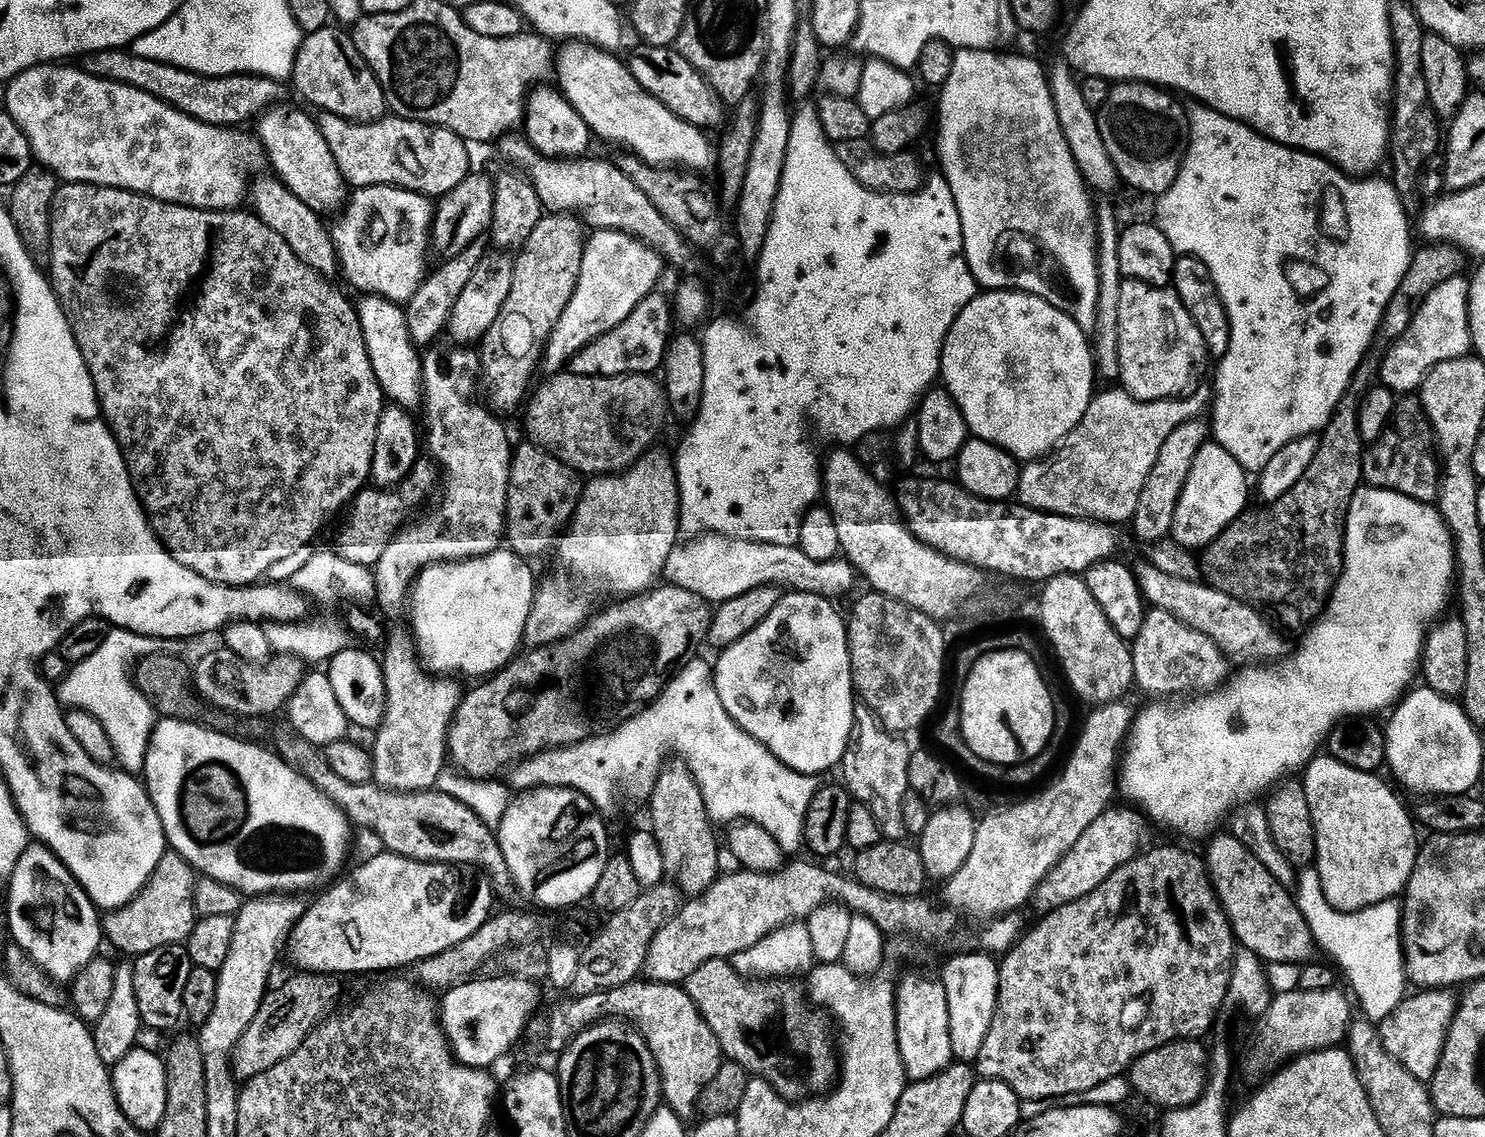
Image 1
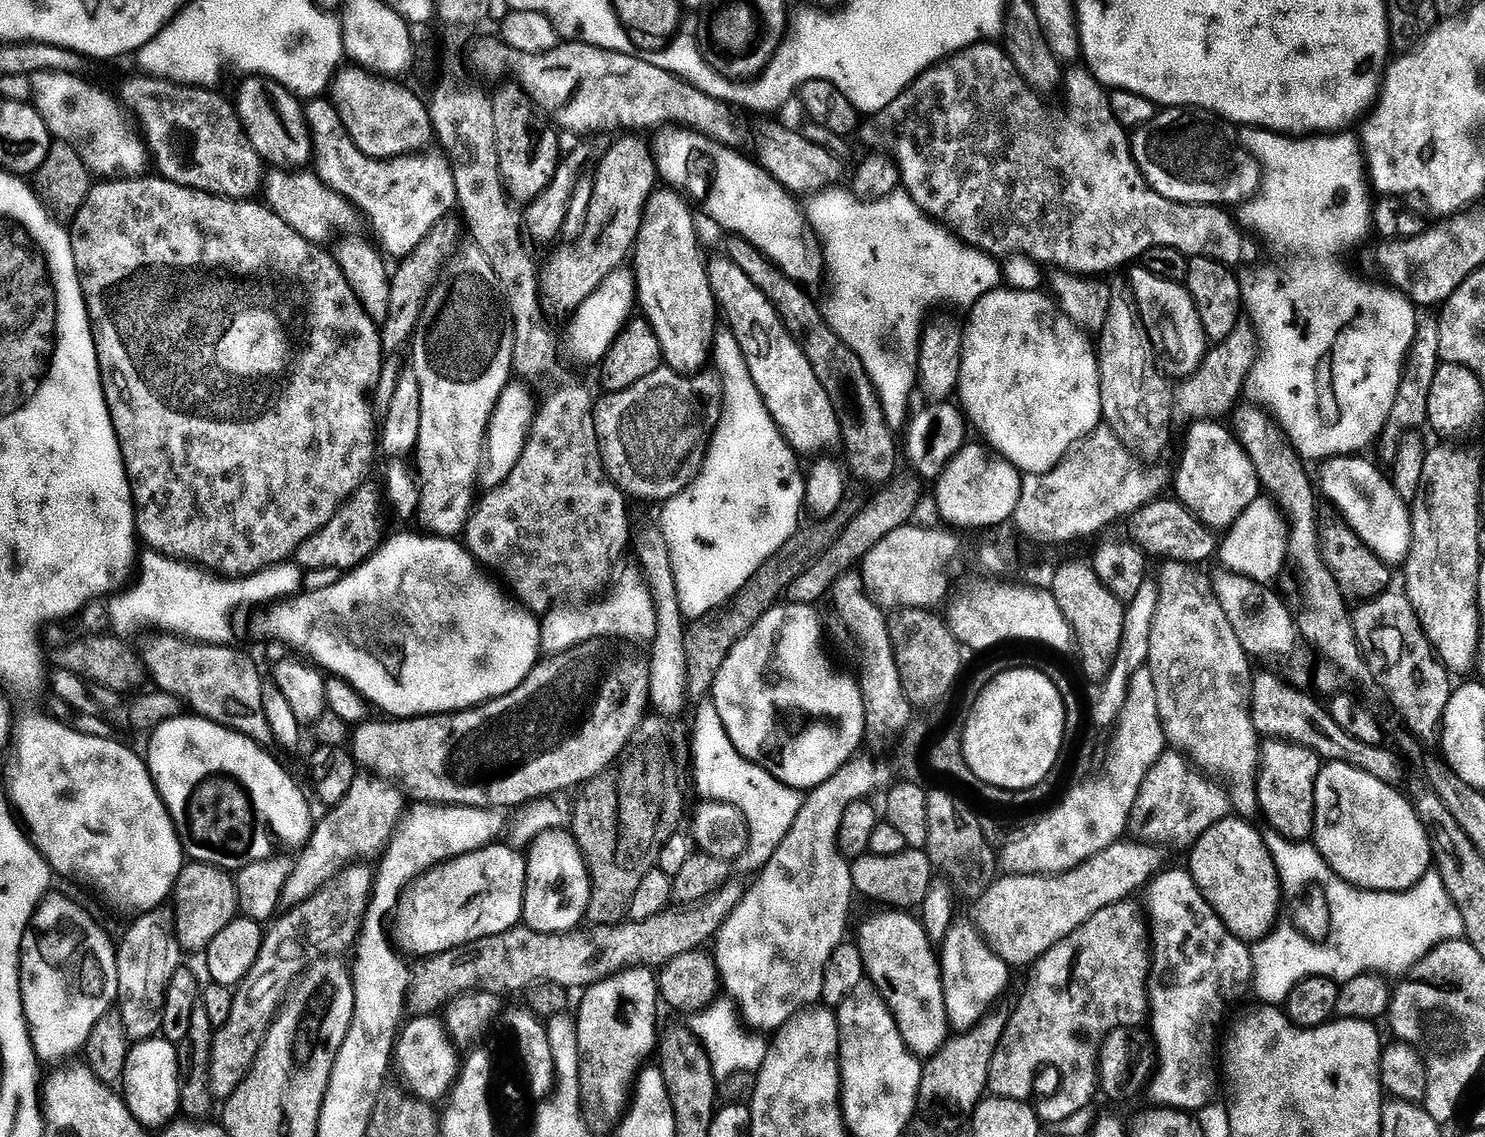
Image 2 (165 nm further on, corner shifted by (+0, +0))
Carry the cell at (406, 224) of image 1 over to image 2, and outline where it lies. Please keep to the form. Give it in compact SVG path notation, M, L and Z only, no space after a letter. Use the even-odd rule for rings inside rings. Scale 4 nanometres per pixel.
M312 170L269 171L262 192L265 197L268 195L267 207L312 244L324 246L327 245L327 240L335 241L341 234L355 233L352 231L359 226L360 220L362 221L357 206L346 197L338 195L333 188L328 188ZM339 232L344 233L339 234Z

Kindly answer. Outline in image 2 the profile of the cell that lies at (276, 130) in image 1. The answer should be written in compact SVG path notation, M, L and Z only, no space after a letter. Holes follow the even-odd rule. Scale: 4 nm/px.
M249 75L240 93L234 96L236 115L254 150L269 169L298 172L313 163L312 132L308 129L306 108L299 99L275 81Z

